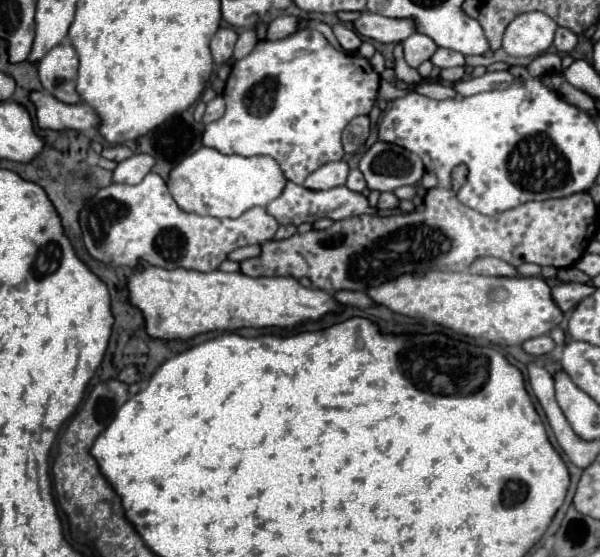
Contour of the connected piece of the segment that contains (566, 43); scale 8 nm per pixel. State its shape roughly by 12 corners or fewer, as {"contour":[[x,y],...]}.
{"contour":[[558,28],[554,46],[558,52],[572,52],[576,34],[568,28]]}

